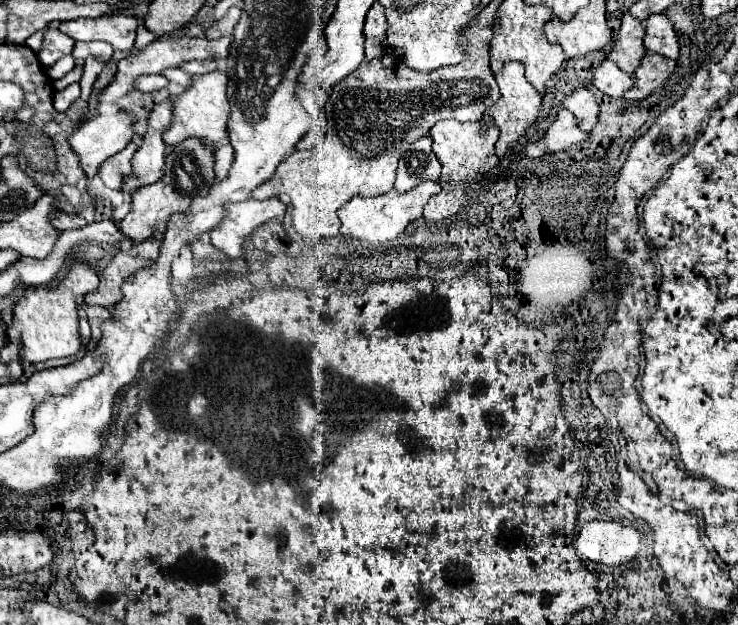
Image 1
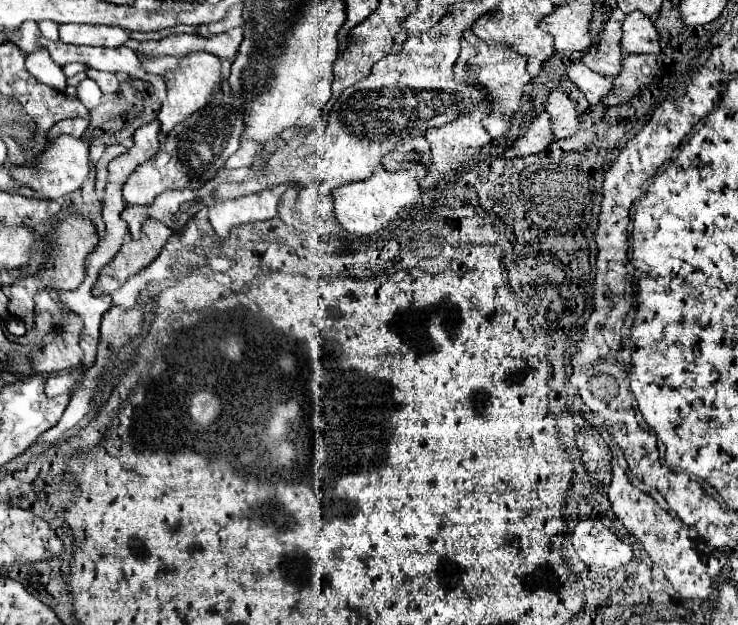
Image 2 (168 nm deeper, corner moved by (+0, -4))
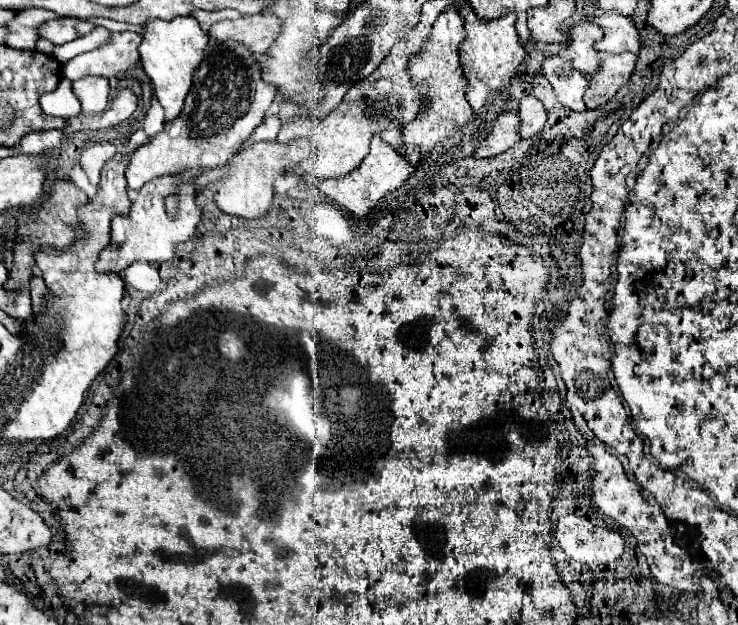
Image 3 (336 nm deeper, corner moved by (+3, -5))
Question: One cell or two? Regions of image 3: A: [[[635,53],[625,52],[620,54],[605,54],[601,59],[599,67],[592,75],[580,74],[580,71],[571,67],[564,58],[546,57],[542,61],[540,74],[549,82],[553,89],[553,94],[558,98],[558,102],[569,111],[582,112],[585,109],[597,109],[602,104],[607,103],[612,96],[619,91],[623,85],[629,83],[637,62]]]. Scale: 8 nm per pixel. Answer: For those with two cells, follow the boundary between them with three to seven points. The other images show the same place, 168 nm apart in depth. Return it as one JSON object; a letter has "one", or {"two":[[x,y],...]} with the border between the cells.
{"A":{"two":[[587,76],[587,85],[582,95],[583,103],[587,108]]}}

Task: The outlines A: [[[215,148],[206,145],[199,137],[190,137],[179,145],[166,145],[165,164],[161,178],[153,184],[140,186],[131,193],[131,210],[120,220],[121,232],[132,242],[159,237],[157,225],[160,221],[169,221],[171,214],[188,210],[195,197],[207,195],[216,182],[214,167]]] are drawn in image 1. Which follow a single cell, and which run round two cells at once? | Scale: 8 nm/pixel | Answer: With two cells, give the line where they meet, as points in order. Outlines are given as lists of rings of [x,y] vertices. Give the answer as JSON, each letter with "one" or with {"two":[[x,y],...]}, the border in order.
{"A":"one"}

